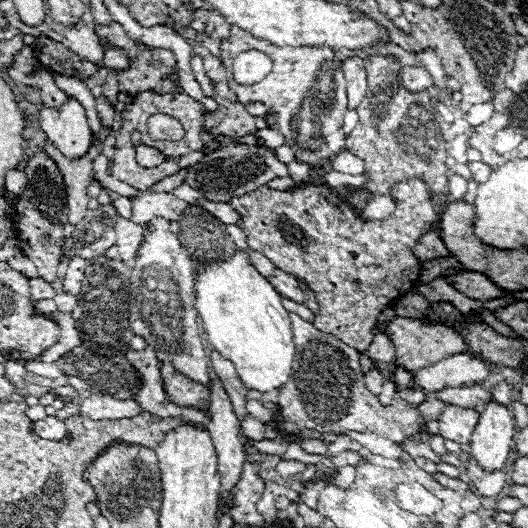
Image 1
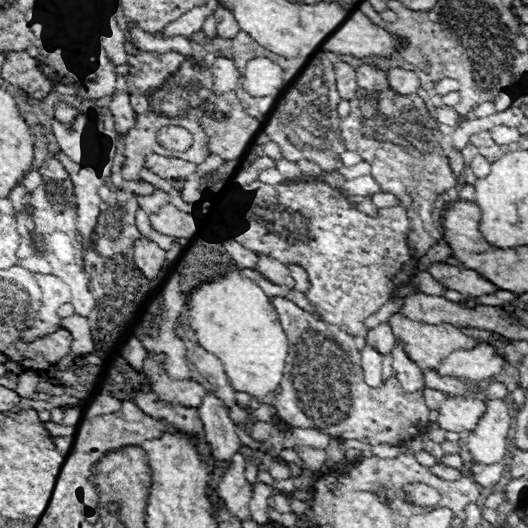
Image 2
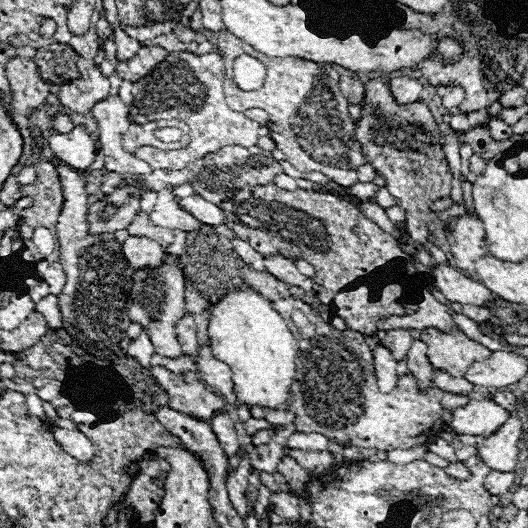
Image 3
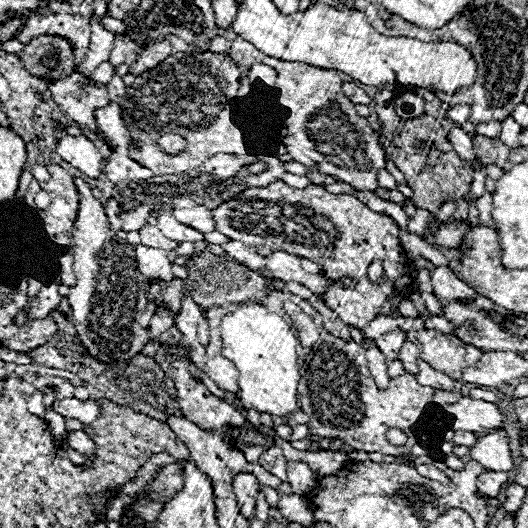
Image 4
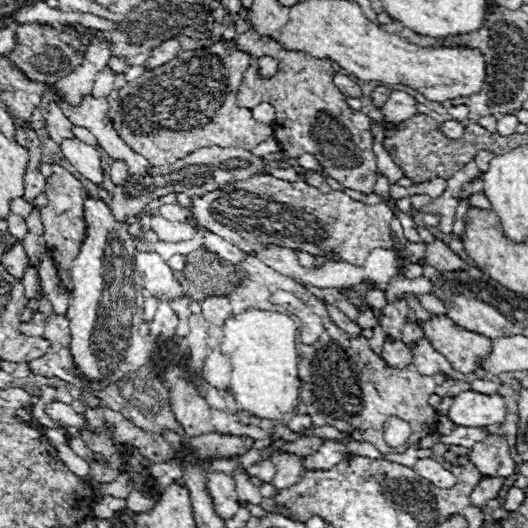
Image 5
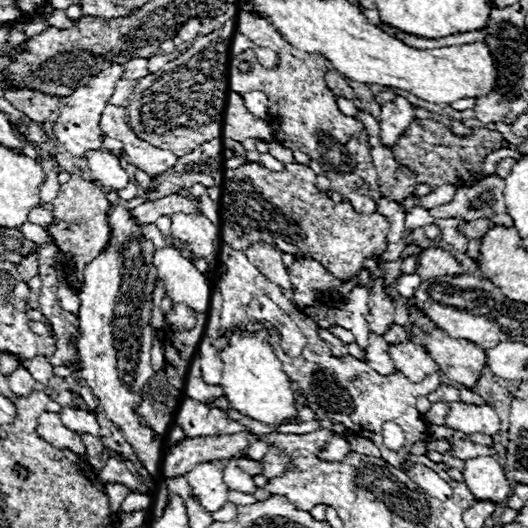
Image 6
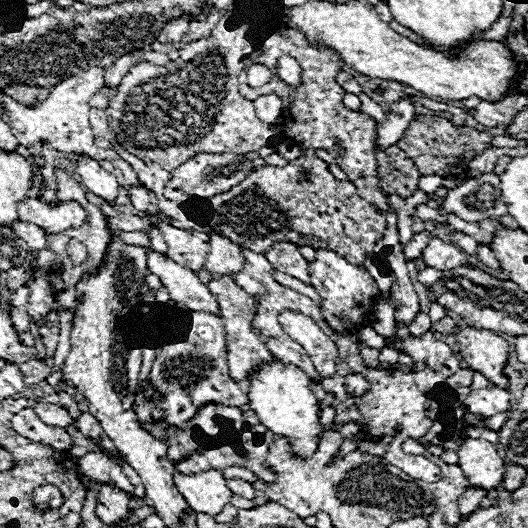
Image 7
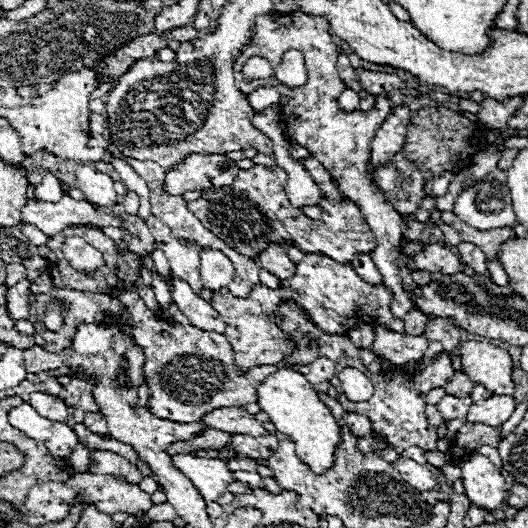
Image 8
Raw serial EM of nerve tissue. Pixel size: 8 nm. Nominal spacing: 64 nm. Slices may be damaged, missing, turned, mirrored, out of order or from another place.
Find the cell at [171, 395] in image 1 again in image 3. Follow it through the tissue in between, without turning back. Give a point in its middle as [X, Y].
[185, 393]

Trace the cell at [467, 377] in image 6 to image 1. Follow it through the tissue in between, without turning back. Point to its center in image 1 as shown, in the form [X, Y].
[416, 346]

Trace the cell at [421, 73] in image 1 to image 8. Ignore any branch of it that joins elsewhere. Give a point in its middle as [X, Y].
[389, 139]

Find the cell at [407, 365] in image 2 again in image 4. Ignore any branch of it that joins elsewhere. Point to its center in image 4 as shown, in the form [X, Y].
[409, 355]

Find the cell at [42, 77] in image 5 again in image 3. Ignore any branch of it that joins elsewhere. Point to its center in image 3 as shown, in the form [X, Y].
[57, 64]

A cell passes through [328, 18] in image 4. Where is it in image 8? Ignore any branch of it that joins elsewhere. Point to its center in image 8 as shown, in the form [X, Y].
[514, 66]

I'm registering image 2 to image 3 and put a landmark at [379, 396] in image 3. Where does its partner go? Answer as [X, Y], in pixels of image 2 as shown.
[369, 390]

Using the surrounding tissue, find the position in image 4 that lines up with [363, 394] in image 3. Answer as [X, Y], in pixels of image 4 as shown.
[361, 397]

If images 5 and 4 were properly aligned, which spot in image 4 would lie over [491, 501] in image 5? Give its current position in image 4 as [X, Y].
[492, 499]

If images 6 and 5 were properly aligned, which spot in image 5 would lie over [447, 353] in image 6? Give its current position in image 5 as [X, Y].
[459, 345]

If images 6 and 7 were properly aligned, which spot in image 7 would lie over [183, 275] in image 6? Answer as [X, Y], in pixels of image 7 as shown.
[179, 277]

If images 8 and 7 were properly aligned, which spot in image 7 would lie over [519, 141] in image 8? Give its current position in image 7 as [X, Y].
[515, 147]

